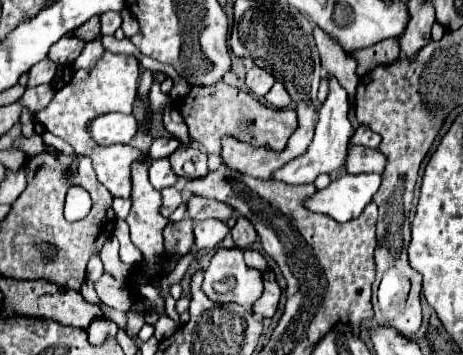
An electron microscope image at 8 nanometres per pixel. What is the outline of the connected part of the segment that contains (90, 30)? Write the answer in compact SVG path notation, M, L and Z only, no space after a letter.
M93 16L91 20L87 20L85 24L81 24L79 28L73 30L73 36L77 38L95 38L99 34L99 16Z

